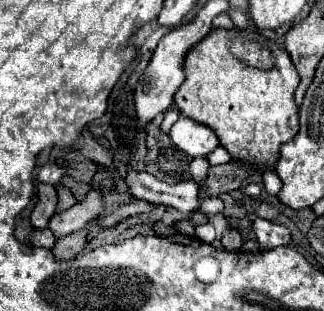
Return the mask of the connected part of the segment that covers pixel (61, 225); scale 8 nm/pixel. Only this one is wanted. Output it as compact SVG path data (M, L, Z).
M95 187L93 191L89 191L87 199L81 203L75 203L73 207L69 207L67 211L55 213L49 219L47 229L53 231L55 237L63 237L69 235L73 231L85 229L93 219L97 219L103 213L103 203L101 203L101 193Z

